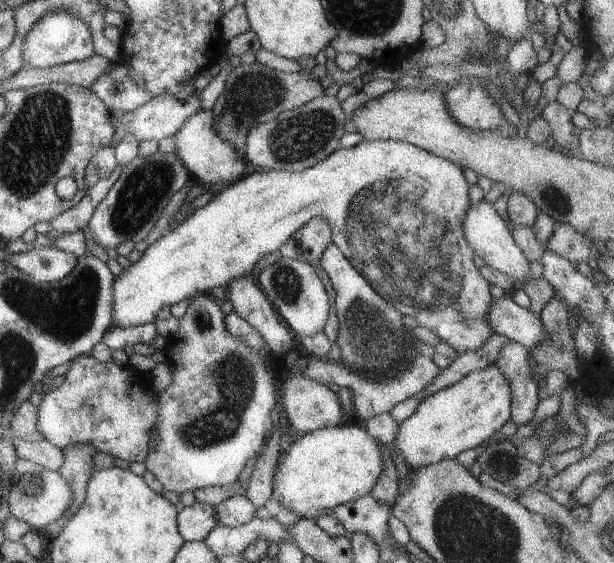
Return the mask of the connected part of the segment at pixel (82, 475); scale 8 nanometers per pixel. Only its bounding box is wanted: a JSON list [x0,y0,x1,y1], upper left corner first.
[58,444,95,519]

